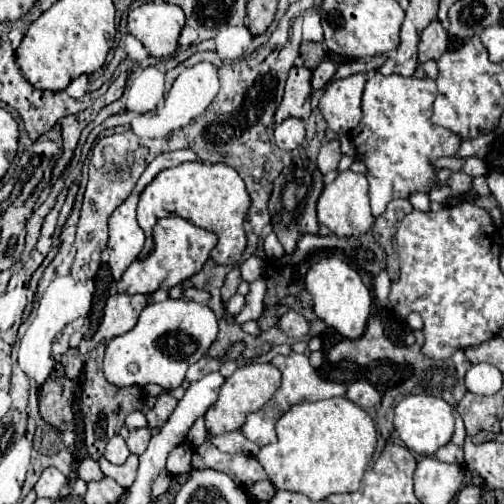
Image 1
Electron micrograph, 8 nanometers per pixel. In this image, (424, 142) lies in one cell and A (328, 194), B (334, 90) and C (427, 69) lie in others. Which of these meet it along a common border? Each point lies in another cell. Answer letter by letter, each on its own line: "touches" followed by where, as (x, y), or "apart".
A: touches (369, 196)
B: touches (361, 108)
C: touches (423, 78)

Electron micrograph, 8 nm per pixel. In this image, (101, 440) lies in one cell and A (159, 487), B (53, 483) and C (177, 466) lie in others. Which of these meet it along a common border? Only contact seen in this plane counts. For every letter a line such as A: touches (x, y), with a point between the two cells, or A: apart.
A: apart
B: apart
C: apart

